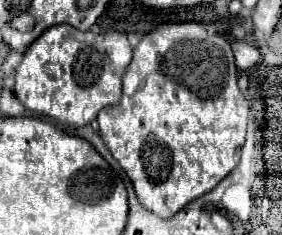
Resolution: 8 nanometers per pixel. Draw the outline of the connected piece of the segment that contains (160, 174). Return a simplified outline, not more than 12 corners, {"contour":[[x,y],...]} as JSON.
{"contour":[[165,23],[101,139],[171,217],[235,169],[249,101],[227,39]]}

